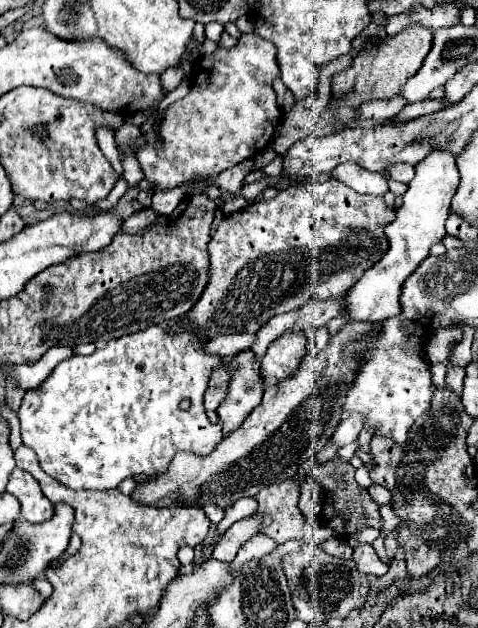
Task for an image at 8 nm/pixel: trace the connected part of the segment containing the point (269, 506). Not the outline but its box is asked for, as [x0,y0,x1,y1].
[255,478,305,544]

